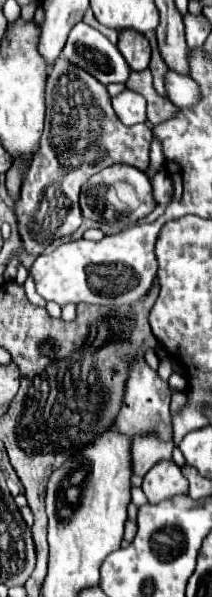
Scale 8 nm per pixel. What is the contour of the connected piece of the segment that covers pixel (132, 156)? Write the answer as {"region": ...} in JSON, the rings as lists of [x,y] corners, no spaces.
{"region":[[[60,57],[46,83],[46,125],[40,153],[36,153],[36,161],[28,167],[20,203],[16,205],[18,231],[26,253],[40,255],[54,239],[72,235],[80,227],[80,189],[94,173],[116,163],[128,163],[146,171],[150,141],[152,131],[144,123],[134,127],[120,123],[104,85]]]}

